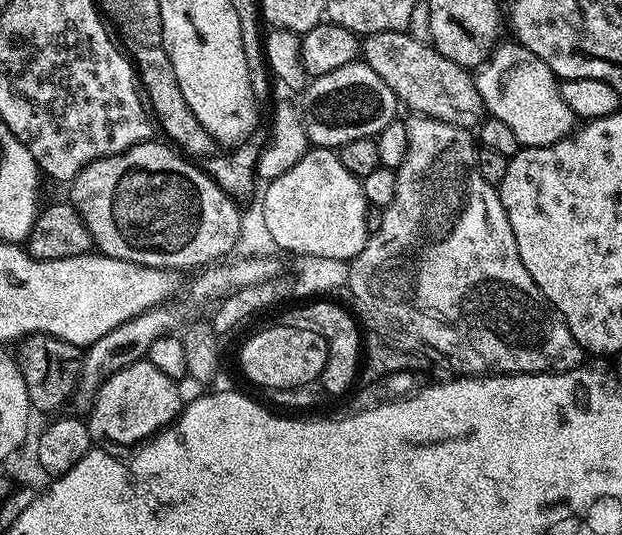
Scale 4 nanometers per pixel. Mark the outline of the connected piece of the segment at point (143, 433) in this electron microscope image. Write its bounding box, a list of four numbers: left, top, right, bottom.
[88,360,184,446]

